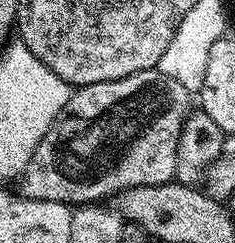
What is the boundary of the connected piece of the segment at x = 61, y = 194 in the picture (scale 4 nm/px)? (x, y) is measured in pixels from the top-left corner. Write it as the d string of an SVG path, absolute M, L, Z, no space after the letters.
M157 68L137 72L121 80L80 86L72 93L67 107L55 119L49 132L45 132L41 144L37 144L37 152L33 152L18 179L18 193L33 200L95 204L120 194L122 190L172 181L177 168L177 144L181 128L192 110L192 91L177 84L177 80L165 76Z

